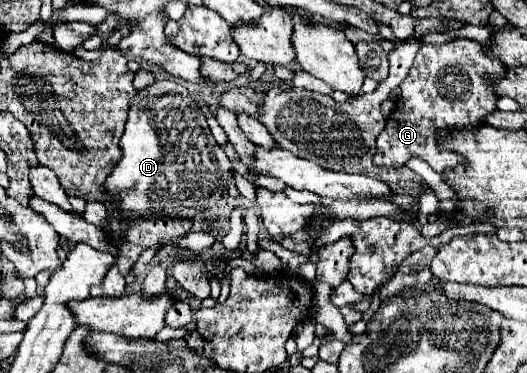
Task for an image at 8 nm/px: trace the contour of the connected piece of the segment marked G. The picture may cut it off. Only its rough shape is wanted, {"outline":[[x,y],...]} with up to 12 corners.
{"outline":[[472,39],[422,45],[374,165],[466,159],[438,147],[496,109],[506,65]]}

